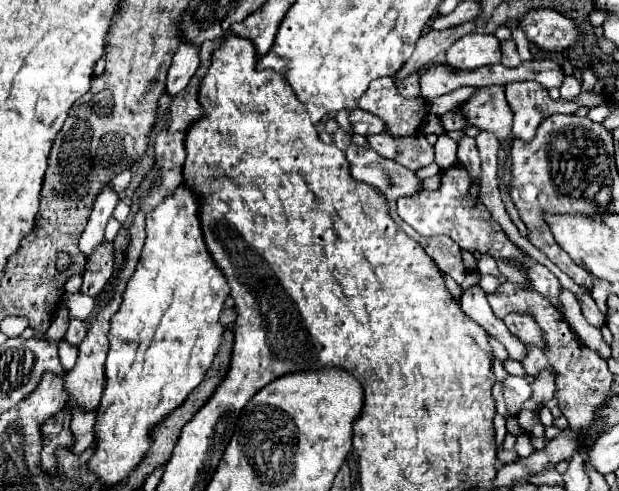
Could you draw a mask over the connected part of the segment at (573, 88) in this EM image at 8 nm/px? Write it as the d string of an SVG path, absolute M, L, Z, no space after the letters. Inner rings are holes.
M567 76L563 86L561 86L561 98L563 100L575 100L581 92L581 84L573 78L573 76Z

